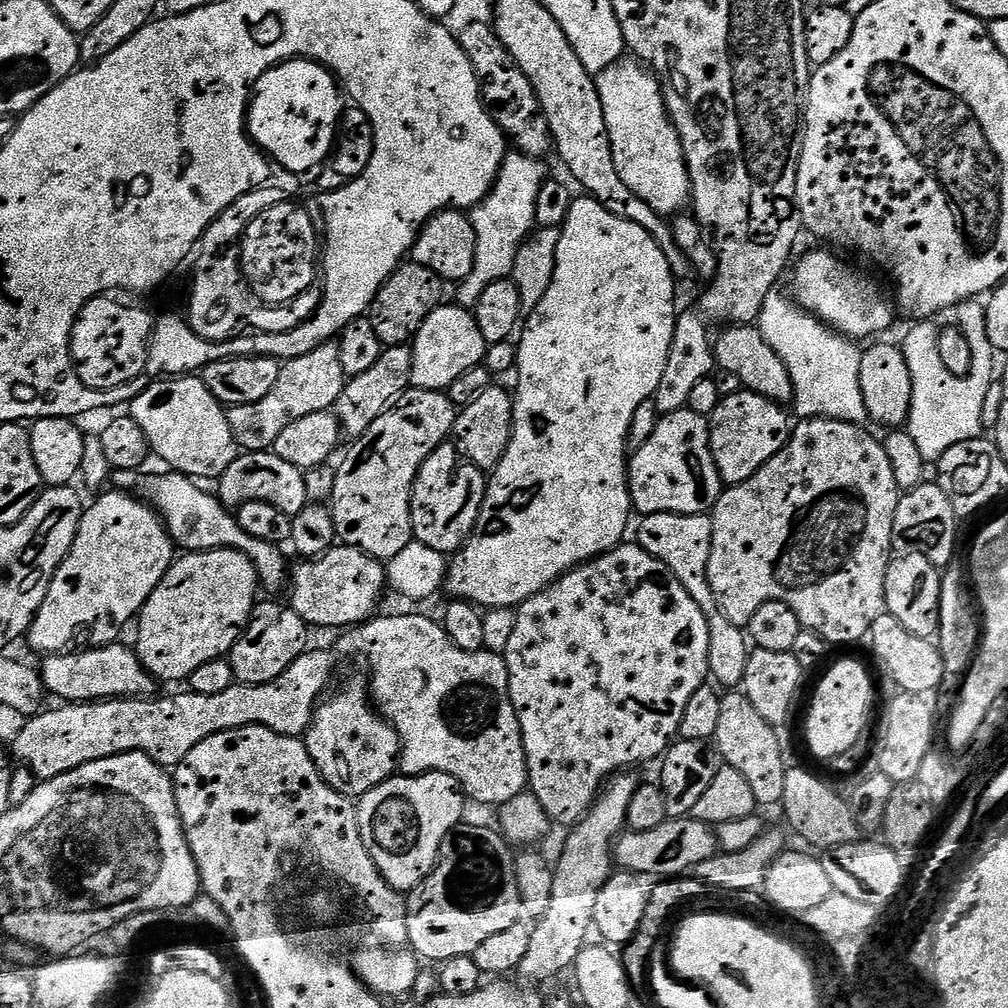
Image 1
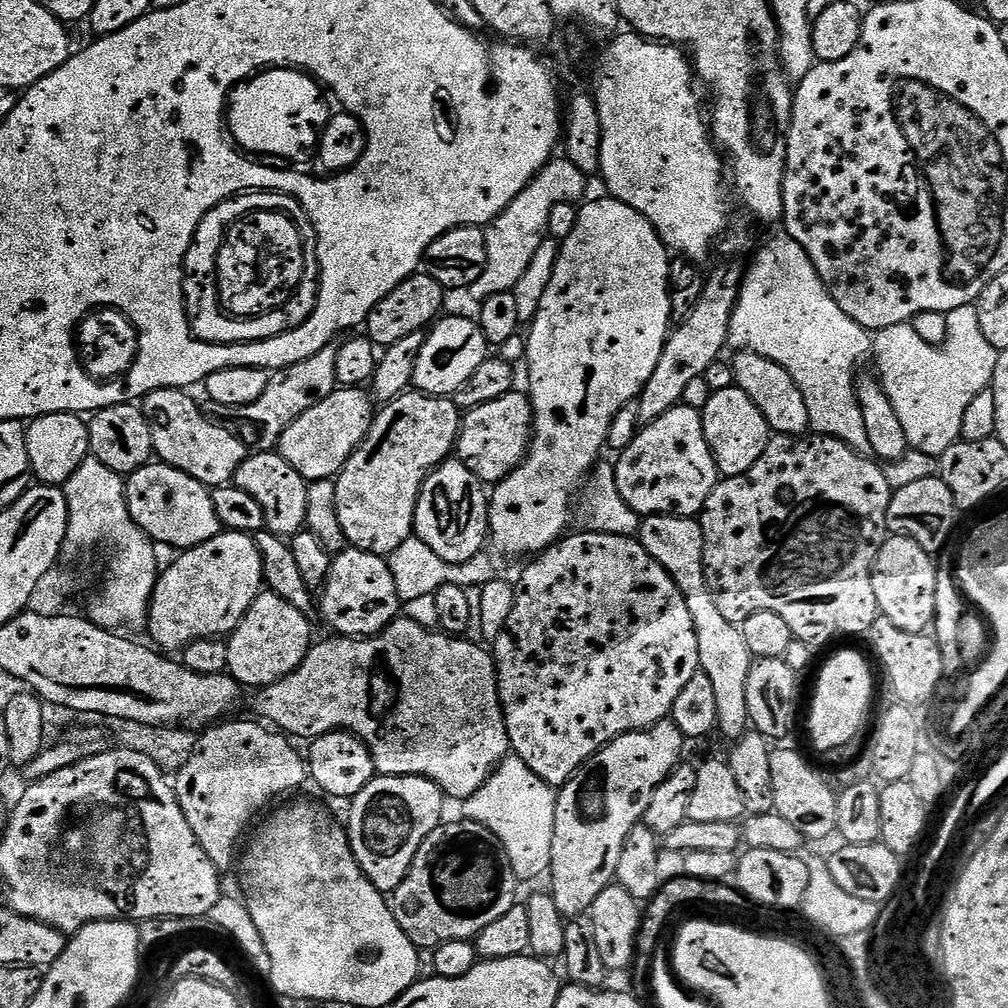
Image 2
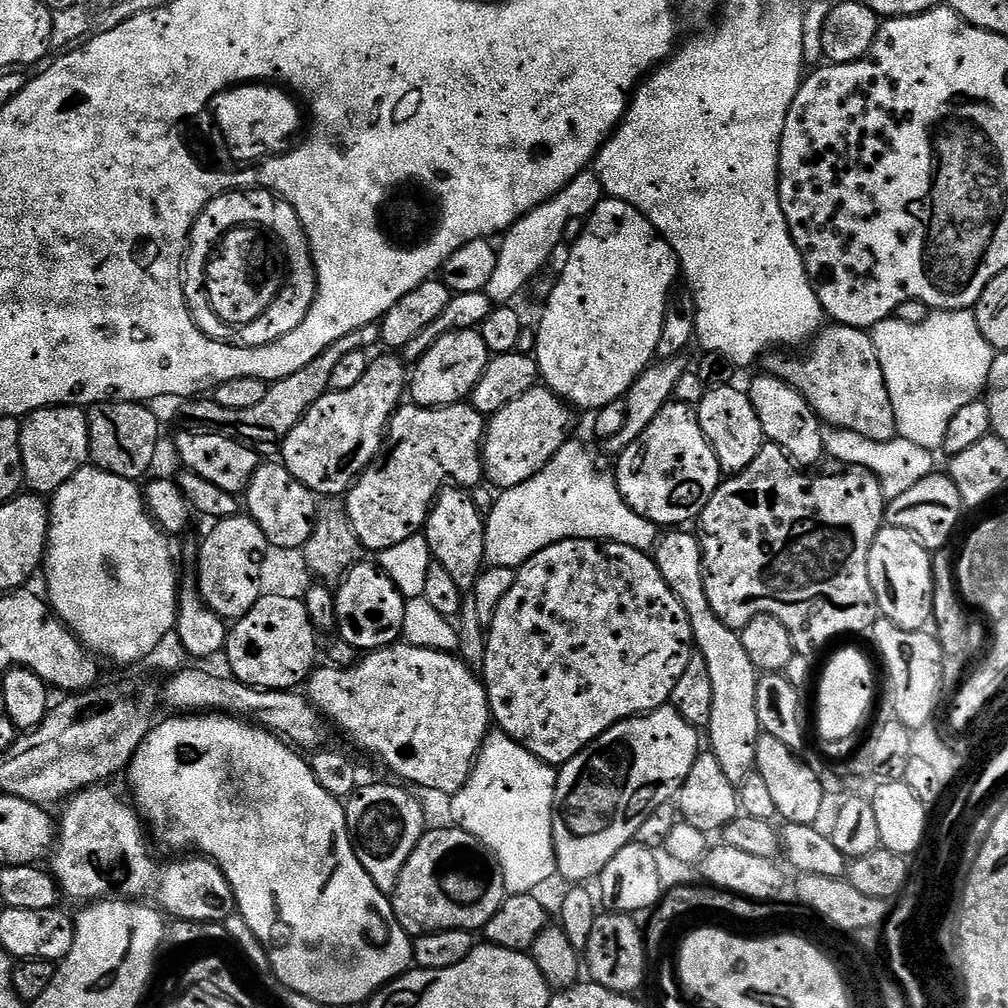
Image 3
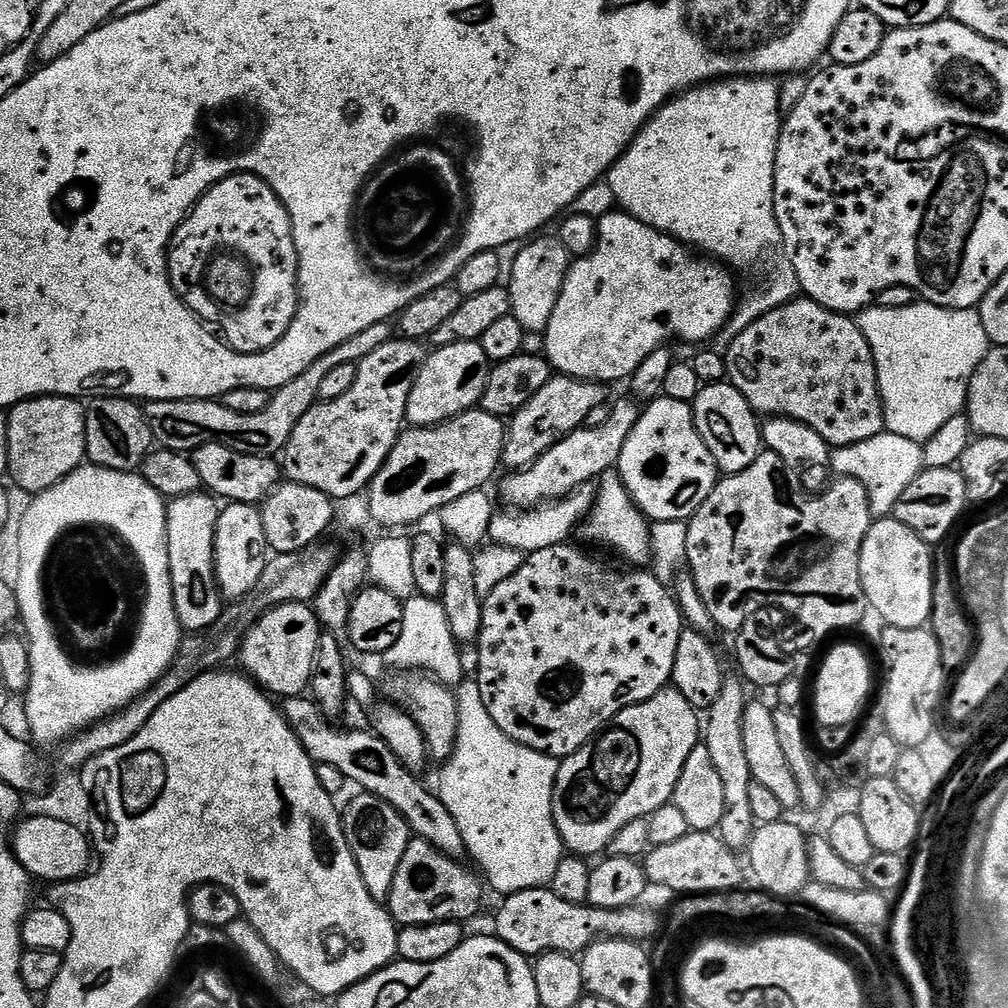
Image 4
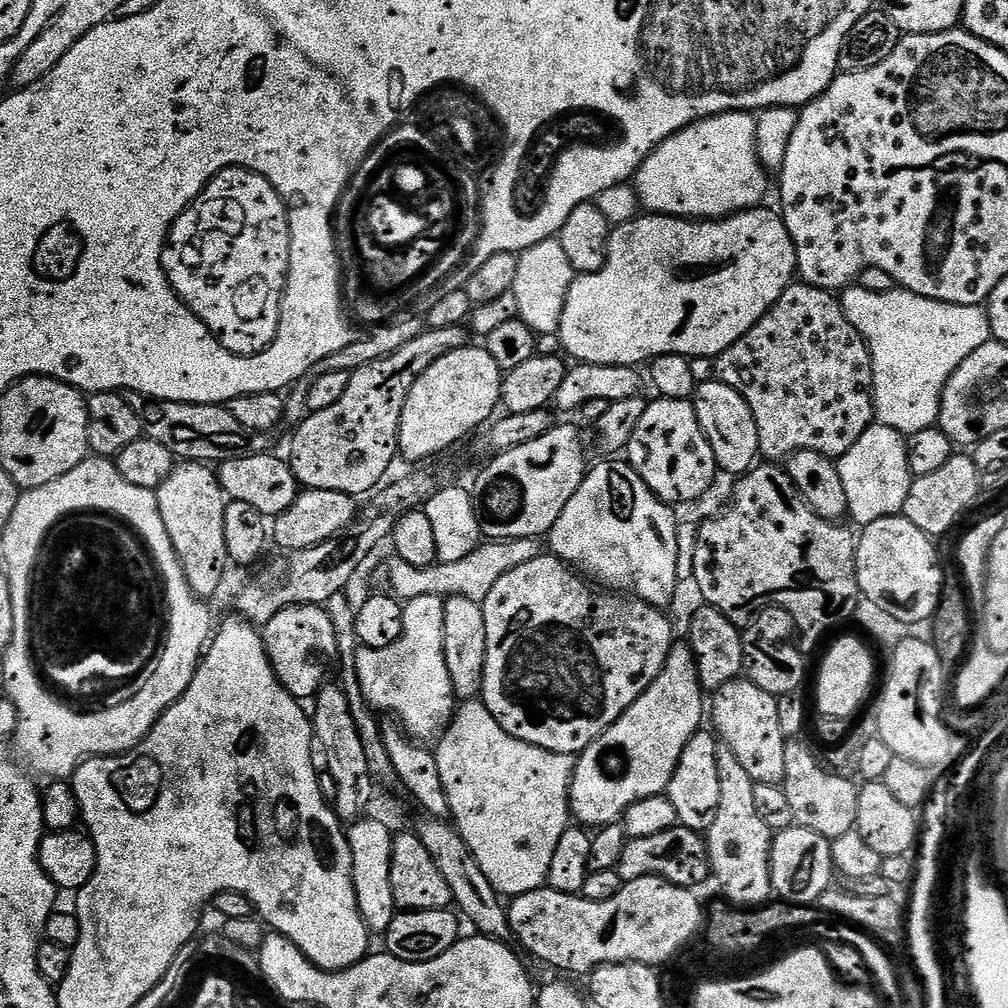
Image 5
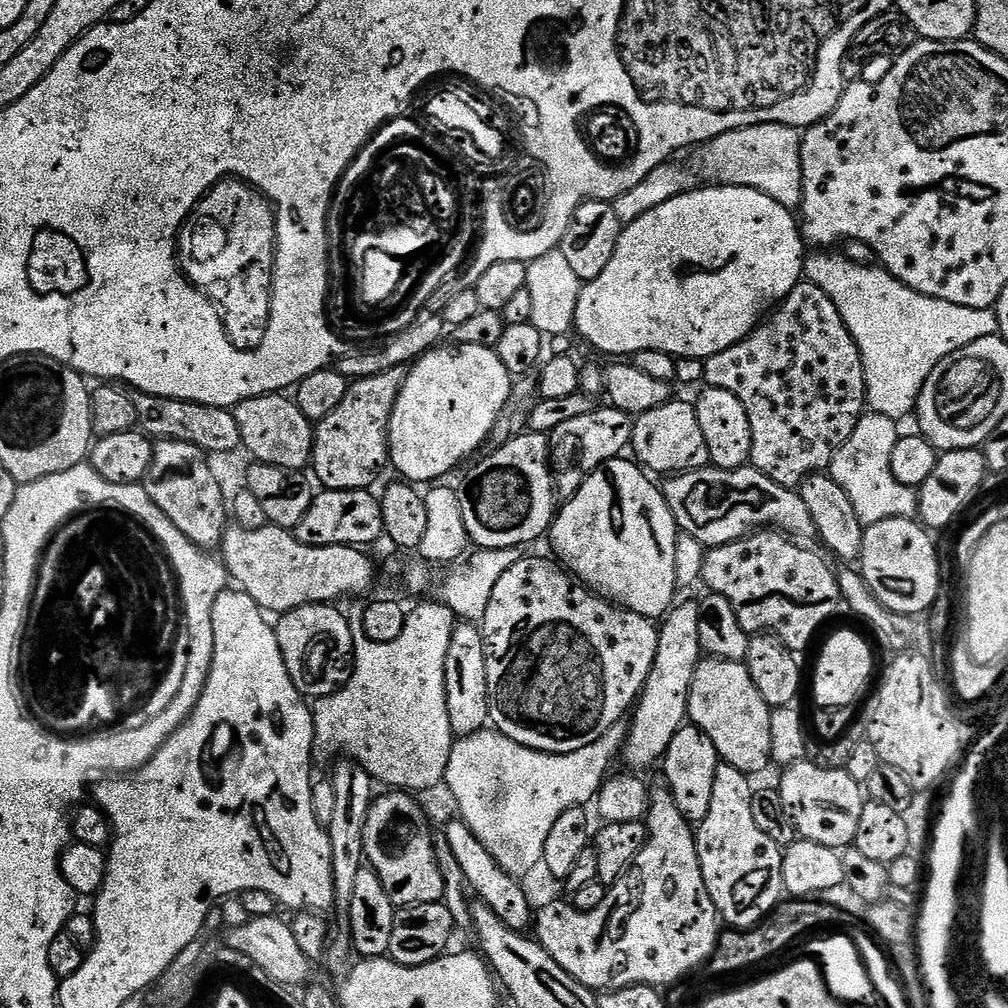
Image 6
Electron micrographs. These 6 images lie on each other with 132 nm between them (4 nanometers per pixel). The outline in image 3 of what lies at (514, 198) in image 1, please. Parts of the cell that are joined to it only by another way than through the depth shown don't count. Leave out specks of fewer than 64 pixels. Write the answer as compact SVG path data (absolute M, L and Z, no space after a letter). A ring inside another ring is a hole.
M595 171L579 172L558 194L542 201L537 208L532 208L525 216L520 216L503 233L498 244L496 269L484 293L491 298L493 305L504 306L523 290L532 276L542 271L548 259L556 252L556 247L564 240L564 231L569 222L584 220L600 207L606 193Z

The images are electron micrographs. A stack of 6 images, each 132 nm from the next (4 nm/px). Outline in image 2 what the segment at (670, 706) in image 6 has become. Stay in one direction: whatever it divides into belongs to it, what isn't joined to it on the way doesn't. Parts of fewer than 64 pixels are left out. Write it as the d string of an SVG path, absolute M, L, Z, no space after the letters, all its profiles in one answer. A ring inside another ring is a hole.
M671 719L643 732L627 732L595 752L559 789L550 895L565 918L585 915L594 898L615 881L626 838L643 821L654 790L681 763L684 744L686 738Z

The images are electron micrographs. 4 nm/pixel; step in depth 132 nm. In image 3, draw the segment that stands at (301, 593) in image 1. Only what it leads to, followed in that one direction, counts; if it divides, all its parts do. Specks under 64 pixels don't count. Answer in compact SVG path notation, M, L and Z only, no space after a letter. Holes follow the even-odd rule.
M361 562L355 564L349 570L343 580L335 589L336 594L336 626L339 639L345 640L350 646L356 648L361 653L374 652L378 648L389 648L391 644L397 643L401 639L404 630L404 605L406 597L394 586L394 582L382 569L379 563Z

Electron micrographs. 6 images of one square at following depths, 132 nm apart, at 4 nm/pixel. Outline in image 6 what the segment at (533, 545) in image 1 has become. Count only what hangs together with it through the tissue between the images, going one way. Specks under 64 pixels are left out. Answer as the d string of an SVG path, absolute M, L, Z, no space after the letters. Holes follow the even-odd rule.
M733 184L701 186L693 192L678 194L670 198L670 202L662 202L662 206L654 206L654 210L642 214L642 218L623 225L618 246L614 246L614 258L606 262L606 270L602 270L598 278L587 281L580 289L574 328L576 332L580 331L581 338L590 347L612 356L608 358L632 358L642 350L662 350L677 358L698 358L705 361L714 354L722 354L722 350L734 346L738 341L745 340L757 324L765 319L769 309L785 300L802 283L805 255L806 241L793 209L774 202L774 198L770 198L770 194L762 194L762 190Z

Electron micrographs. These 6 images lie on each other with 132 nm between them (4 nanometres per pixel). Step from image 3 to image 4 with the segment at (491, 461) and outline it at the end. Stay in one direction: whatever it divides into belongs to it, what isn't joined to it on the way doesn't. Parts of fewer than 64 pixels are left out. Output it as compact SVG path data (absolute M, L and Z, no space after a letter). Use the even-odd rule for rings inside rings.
M553 375L552 380L546 382L546 386L542 386L542 390L538 390L538 394L534 394L534 398L530 398L530 402L526 402L526 406L522 406L522 410L515 412L507 421L503 467L508 470L528 468L535 460L542 458L542 454L546 454L546 450L550 450L550 446L558 443L563 436L569 436L577 428L584 427L586 417L609 399L604 388L607 387L603 383L594 380L576 380L573 376Z

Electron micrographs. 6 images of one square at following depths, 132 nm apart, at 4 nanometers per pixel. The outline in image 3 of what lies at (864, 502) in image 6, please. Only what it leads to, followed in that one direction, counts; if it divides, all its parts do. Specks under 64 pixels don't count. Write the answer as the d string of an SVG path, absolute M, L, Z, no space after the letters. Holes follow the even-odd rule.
M829 427L824 433L824 450L829 457L841 460L841 465L854 468L865 468L873 472L880 480L885 501L898 498L898 494L906 494L910 486L922 482L922 478L933 475L937 471L933 449L914 446L909 440L895 439L886 442L867 440L862 434L854 434L845 428Z

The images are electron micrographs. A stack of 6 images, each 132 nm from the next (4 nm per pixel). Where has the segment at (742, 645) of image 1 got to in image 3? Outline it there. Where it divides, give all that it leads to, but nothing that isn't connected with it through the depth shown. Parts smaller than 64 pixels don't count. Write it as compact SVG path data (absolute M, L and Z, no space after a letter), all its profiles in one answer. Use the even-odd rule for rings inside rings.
M668 530L668 532L659 537L656 541L654 549L654 559L658 570L662 574L662 578L666 578L666 586L670 586L670 590L678 598L678 602L682 602L682 610L686 610L686 618L690 618L690 630L692 631L692 638L694 641L695 651L706 662L706 667L710 670L710 687L714 689L714 706L710 710L710 722L706 729L706 740L710 743L710 750L714 754L714 758L718 758L719 764L722 766L722 771L725 772L726 778L730 778L730 782L735 785L740 785L751 772L756 771L756 759L758 758L758 738L762 734L760 723L758 722L758 682L760 676L758 669L754 666L754 662L750 662L750 654L746 654L746 646L742 646L742 638L739 631L730 626L726 626L726 622L722 622L722 618L718 618L718 614L714 614L714 610L710 606L710 598L706 598L706 586L704 585L704 551L700 545L700 537L695 531L684 532L688 530Z

